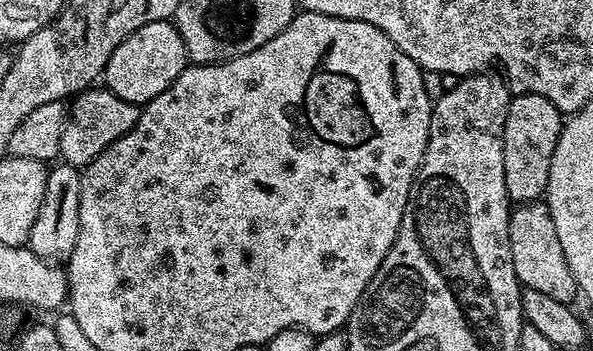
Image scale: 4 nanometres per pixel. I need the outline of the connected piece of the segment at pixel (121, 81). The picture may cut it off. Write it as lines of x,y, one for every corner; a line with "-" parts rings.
170,19
158,20
141,26
120,42
109,58
101,80
117,98
142,106
157,98
157,94
169,87
188,64
185,42
181,42
181,34
174,23

